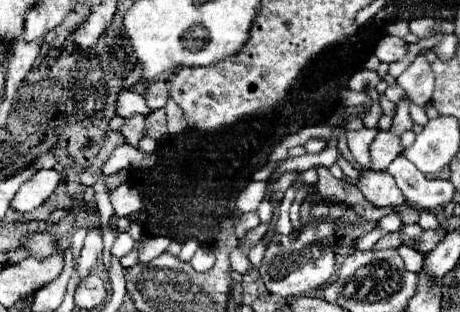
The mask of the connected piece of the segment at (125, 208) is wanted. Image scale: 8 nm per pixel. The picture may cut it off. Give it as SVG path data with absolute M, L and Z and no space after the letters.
M127 183L121 184L110 193L110 202L119 217L137 213L143 206L139 191Z

